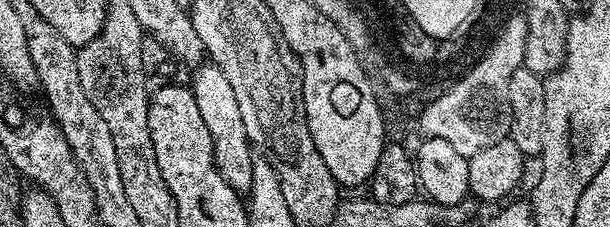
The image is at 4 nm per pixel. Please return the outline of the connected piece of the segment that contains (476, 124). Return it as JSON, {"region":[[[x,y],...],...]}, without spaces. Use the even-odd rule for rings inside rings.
{"region":[[[526,18],[512,20],[488,59],[463,84],[453,88],[442,100],[436,101],[428,112],[422,113],[418,119],[419,135],[424,138],[442,138],[442,142],[450,142],[458,154],[466,157],[478,154],[478,150],[486,150],[486,146],[494,146],[494,142],[509,139],[510,77],[514,75],[514,70],[524,67],[525,54]]]}

